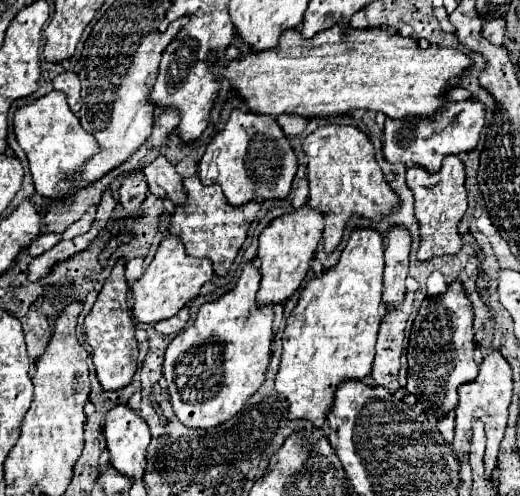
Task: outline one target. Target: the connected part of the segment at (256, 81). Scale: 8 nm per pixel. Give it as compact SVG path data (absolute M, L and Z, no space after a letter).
M333 26L305 40L301 32L283 32L279 46L265 52L249 52L241 56L223 70L223 76L231 82L237 94L247 102L249 110L265 116L279 114L299 114L299 116L337 116L353 110L373 110L383 112L389 118L405 116L433 116L439 106L445 104L445 90L451 80L457 80L461 72L471 64L471 58L455 48L429 46L421 50L417 40L403 38L401 34L389 36L385 30L367 28L355 30L351 26Z

